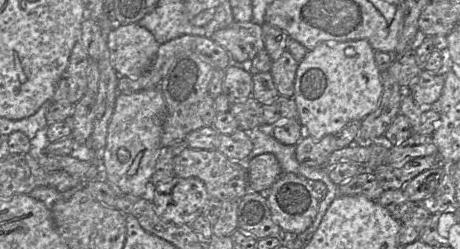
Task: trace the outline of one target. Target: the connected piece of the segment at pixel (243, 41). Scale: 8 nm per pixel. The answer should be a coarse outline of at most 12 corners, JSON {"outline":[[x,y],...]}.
{"outline":[[234,21],[211,39],[236,63],[265,49],[262,26]]}

